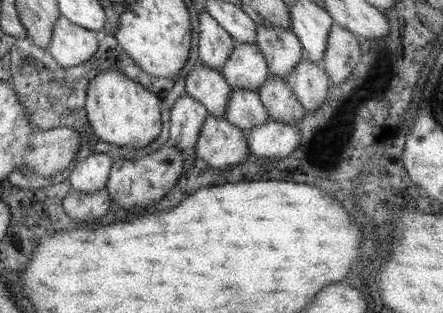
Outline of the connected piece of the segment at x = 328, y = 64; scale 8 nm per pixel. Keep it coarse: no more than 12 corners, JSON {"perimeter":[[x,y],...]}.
{"perimeter":[[333,23],[321,64],[330,82],[347,81],[361,39]]}

